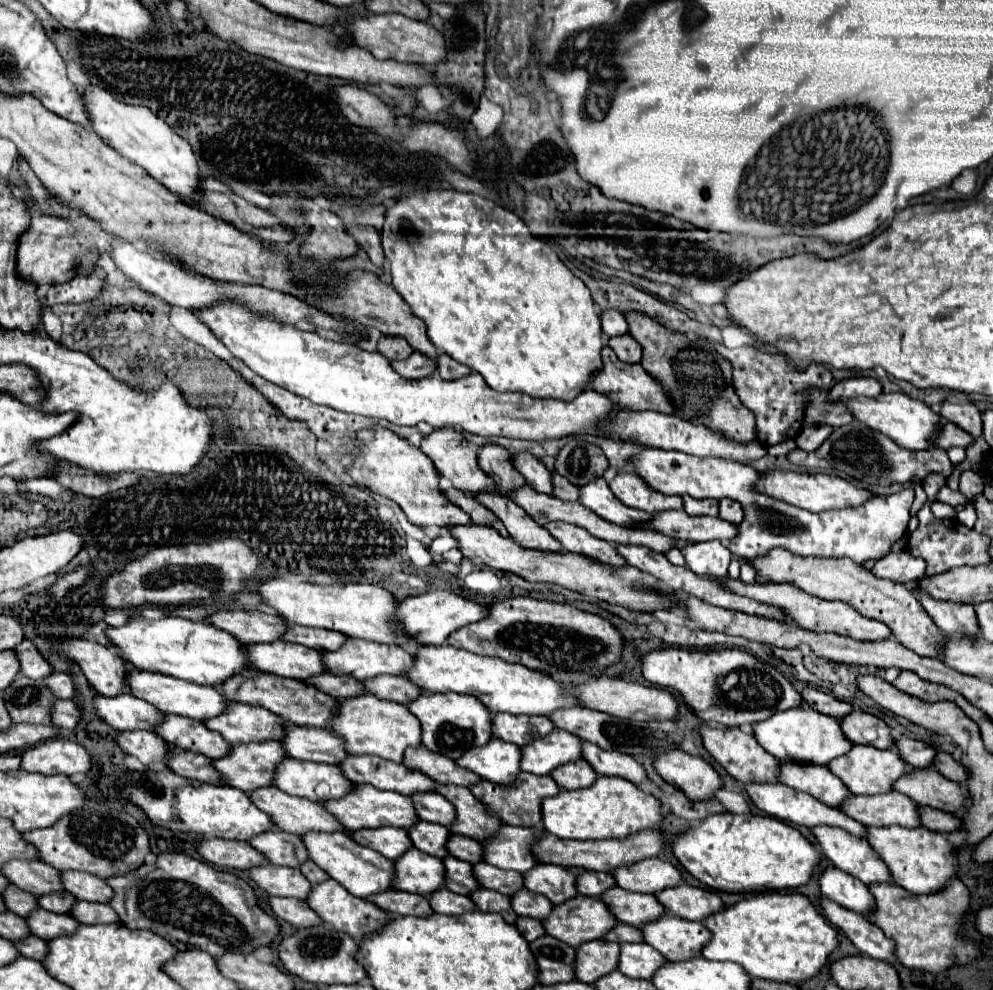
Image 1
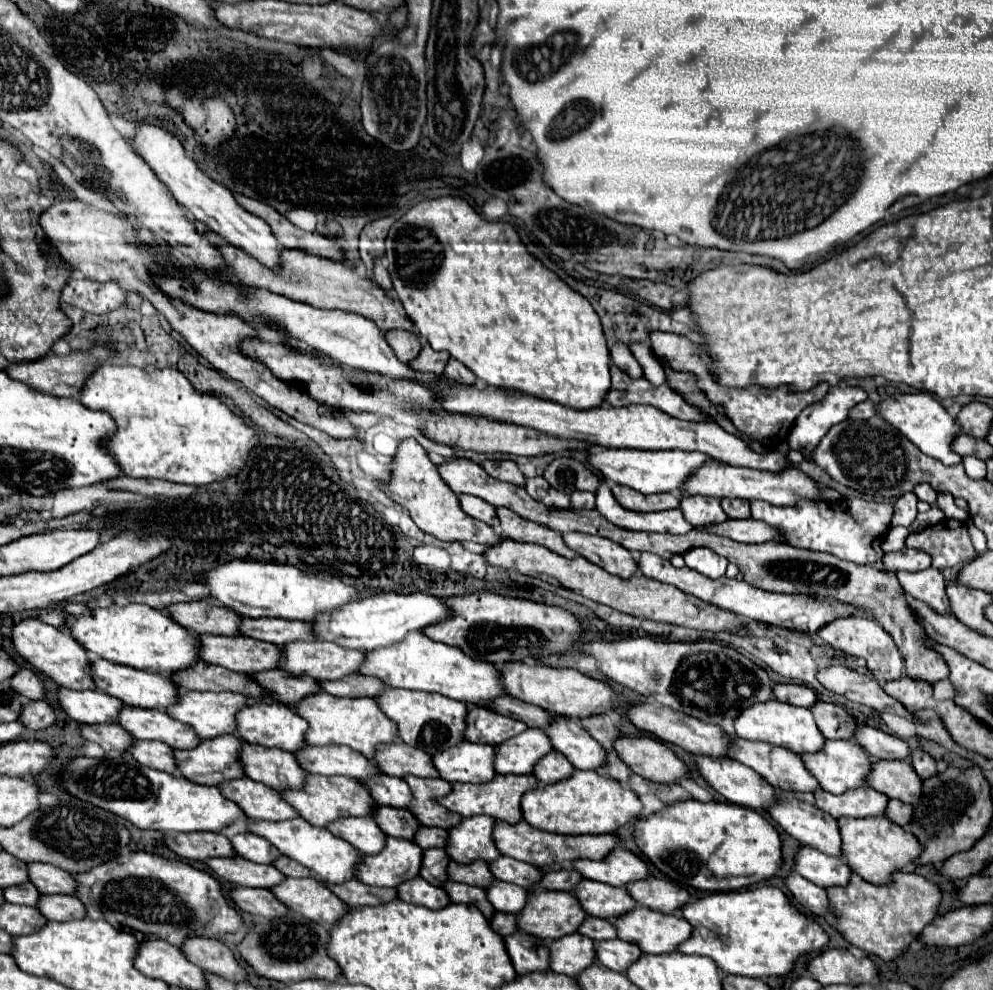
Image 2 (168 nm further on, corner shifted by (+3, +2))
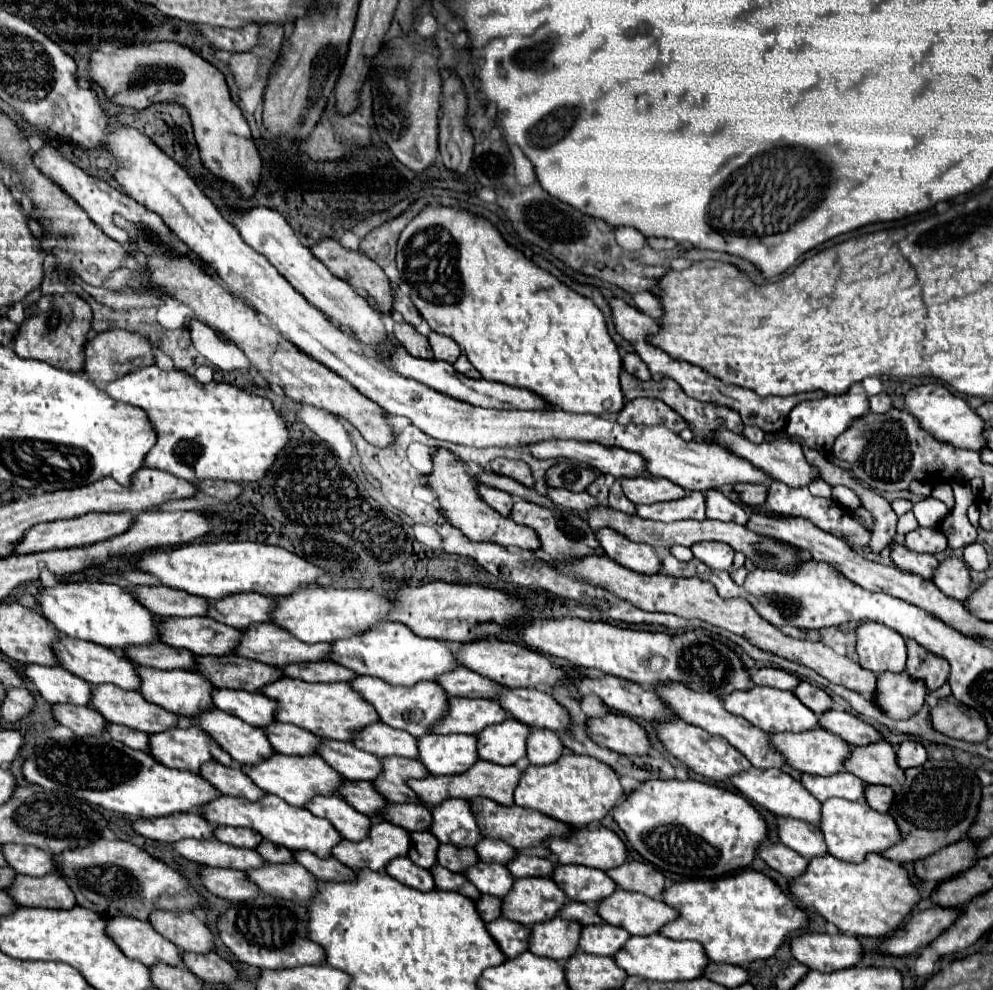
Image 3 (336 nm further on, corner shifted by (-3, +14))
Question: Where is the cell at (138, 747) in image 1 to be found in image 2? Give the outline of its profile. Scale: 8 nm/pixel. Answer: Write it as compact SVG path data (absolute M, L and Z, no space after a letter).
M117 723L83 725L81 733L87 741L99 743L111 755L125 755L125 749L129 749L129 741L135 739L135 737L129 737L129 733L125 733L125 729L121 729Z

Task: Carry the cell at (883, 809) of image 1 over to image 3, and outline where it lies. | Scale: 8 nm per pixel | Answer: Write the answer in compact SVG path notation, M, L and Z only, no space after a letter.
M839 771L829 777L801 773L801 783L819 801L827 801L831 797L843 797L847 801L861 801L865 793L865 783L859 781L859 777L853 777L851 773L845 773L845 771Z

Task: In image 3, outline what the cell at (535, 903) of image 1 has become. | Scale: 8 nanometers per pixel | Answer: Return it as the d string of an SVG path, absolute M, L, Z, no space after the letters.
M481 863L465 869L463 875L481 891L495 897L503 897L513 887L513 875L505 865L499 863Z

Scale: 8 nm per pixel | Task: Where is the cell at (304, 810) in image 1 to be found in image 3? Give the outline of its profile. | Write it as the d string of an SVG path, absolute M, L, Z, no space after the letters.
M211 761L203 765L203 769L199 769L199 775L215 785L221 795L247 797L249 801L257 801L263 797L263 791L253 781L249 781L249 777L239 767L225 767Z

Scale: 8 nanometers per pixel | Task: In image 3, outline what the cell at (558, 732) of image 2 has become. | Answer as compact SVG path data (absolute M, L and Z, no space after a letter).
M507 689L499 691L497 703L517 721L529 727L545 727L555 733L569 729L567 711L547 693L535 689Z

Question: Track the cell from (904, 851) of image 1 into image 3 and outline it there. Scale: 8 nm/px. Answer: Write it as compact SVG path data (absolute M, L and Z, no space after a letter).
M825 801L821 805L819 829L827 841L827 853L847 863L861 863L867 853L881 853L901 839L897 823L887 813L873 811L869 805L865 805L865 801Z

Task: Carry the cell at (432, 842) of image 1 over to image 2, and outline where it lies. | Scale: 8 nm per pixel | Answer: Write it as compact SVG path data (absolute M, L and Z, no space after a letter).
M379 805L375 811L377 825L389 835L389 837L401 837L407 841L413 841L413 833L421 827L417 817L413 817L411 811L405 809L393 809L387 805Z

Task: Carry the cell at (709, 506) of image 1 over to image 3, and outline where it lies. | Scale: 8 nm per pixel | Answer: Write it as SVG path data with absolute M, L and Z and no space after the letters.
M707 491L707 519L715 519L715 521L733 521L739 525L745 525L749 521L745 509L741 505L737 505L735 501L731 501L729 497L725 497L721 491Z

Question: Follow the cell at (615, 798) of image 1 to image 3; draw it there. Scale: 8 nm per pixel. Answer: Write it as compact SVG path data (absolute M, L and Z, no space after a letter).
M561 755L549 765L529 765L513 793L515 805L541 811L571 827L583 827L601 821L625 795L615 771L605 763L583 755Z

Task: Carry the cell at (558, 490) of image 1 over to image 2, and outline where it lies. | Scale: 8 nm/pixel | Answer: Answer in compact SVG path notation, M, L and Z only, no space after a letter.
M573 491L569 499L571 499L573 509L593 509L595 507L595 495L589 491Z

